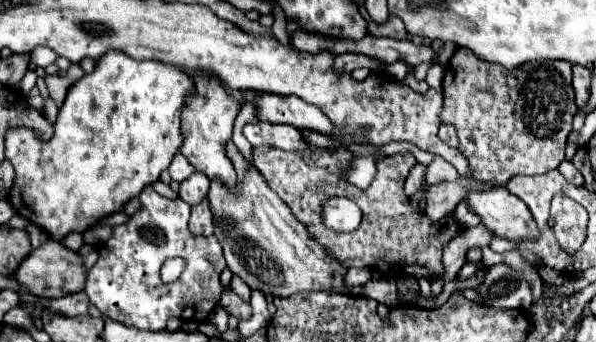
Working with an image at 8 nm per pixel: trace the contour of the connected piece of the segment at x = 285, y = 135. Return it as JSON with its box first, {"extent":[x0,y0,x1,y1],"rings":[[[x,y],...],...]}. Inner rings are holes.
{"extent":[243,122,309,153],"rings":[[[267,122],[247,124],[243,127],[243,135],[253,147],[265,145],[265,147],[275,147],[283,151],[293,151],[293,153],[307,153],[309,145],[303,139],[301,131],[290,125],[271,125]]]}

